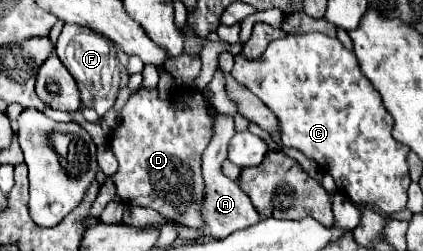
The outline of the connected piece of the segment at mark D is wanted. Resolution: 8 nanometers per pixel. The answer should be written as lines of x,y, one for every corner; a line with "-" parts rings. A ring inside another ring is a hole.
138,89
134,97
122,109
122,123
110,137
110,147
120,163
118,171
112,175
116,193
122,197
124,203
152,207
166,219
174,219
186,227
202,227
200,217
200,203
204,195
204,179
200,173
200,157
202,151
208,147
214,135
214,109
204,99
204,95
196,89
186,89
184,93
170,95
162,99
158,89

